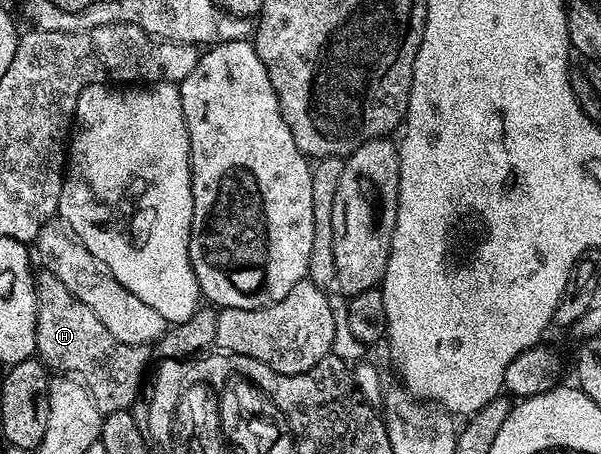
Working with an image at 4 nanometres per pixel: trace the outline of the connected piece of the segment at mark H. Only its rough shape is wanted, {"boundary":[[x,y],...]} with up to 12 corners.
{"boundary":[[49,270],[36,354],[105,415],[132,408],[149,347],[110,328]]}

